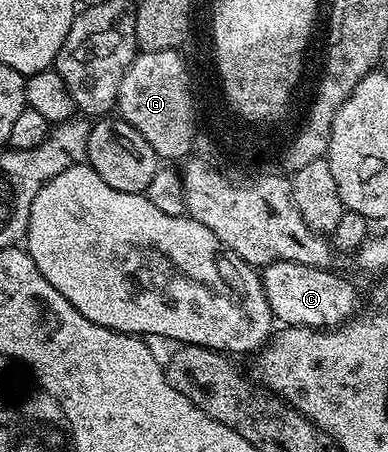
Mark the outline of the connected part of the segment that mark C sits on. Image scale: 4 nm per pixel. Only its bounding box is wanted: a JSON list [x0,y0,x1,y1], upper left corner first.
[259,261,358,329]

